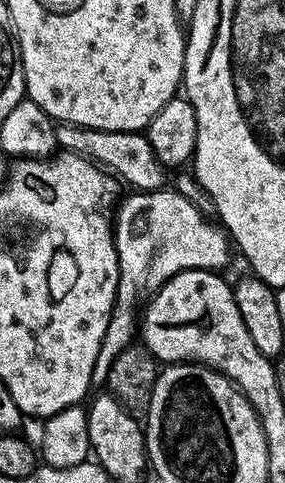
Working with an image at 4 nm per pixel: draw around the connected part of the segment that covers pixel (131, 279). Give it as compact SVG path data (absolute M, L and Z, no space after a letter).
M174 188L160 190L143 190L130 192L130 195L121 199L112 219L114 223L114 243L118 253L118 301L117 305L130 310L138 301L149 299L172 276L185 270L212 270L221 271L221 266L230 262L232 243L223 227L217 221L206 219L207 215L192 200Z

